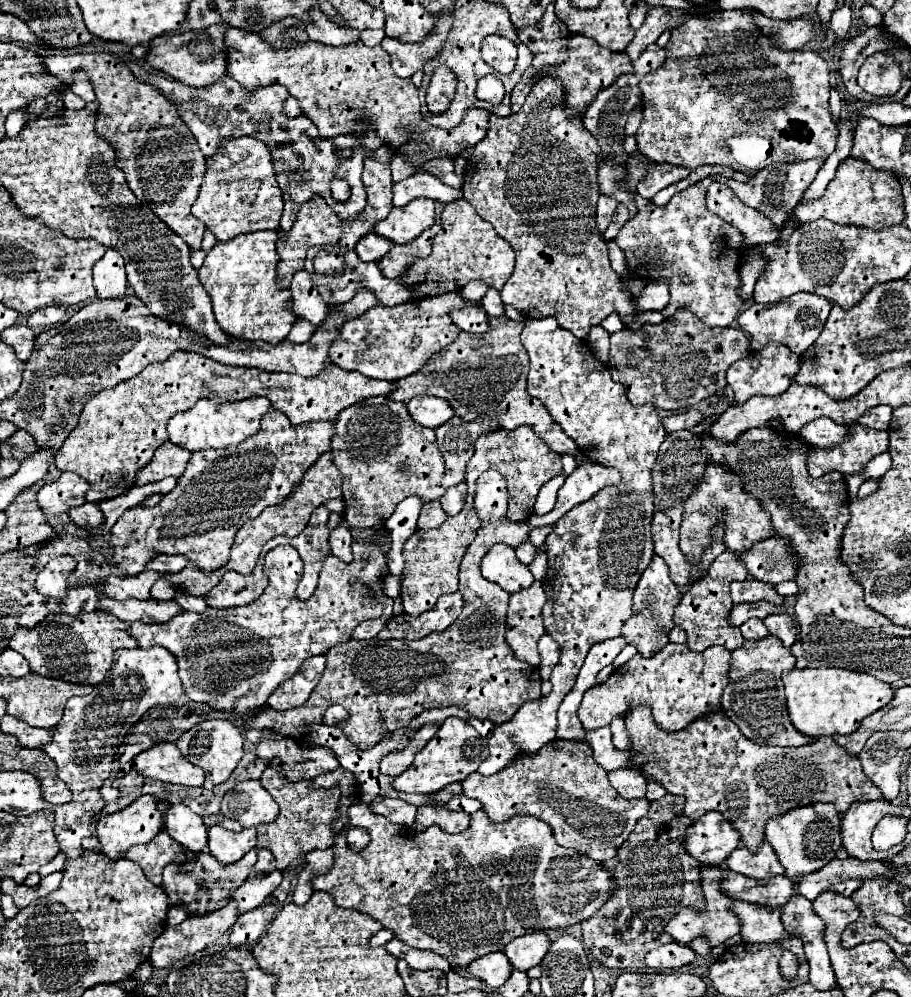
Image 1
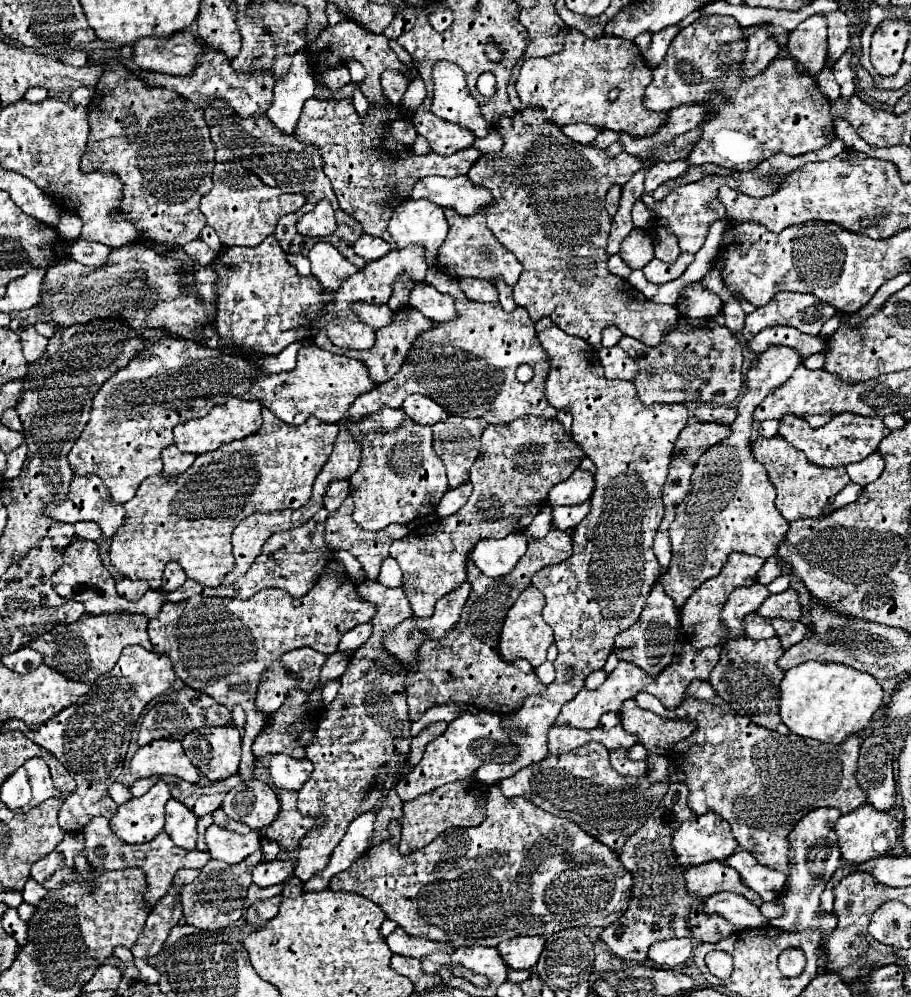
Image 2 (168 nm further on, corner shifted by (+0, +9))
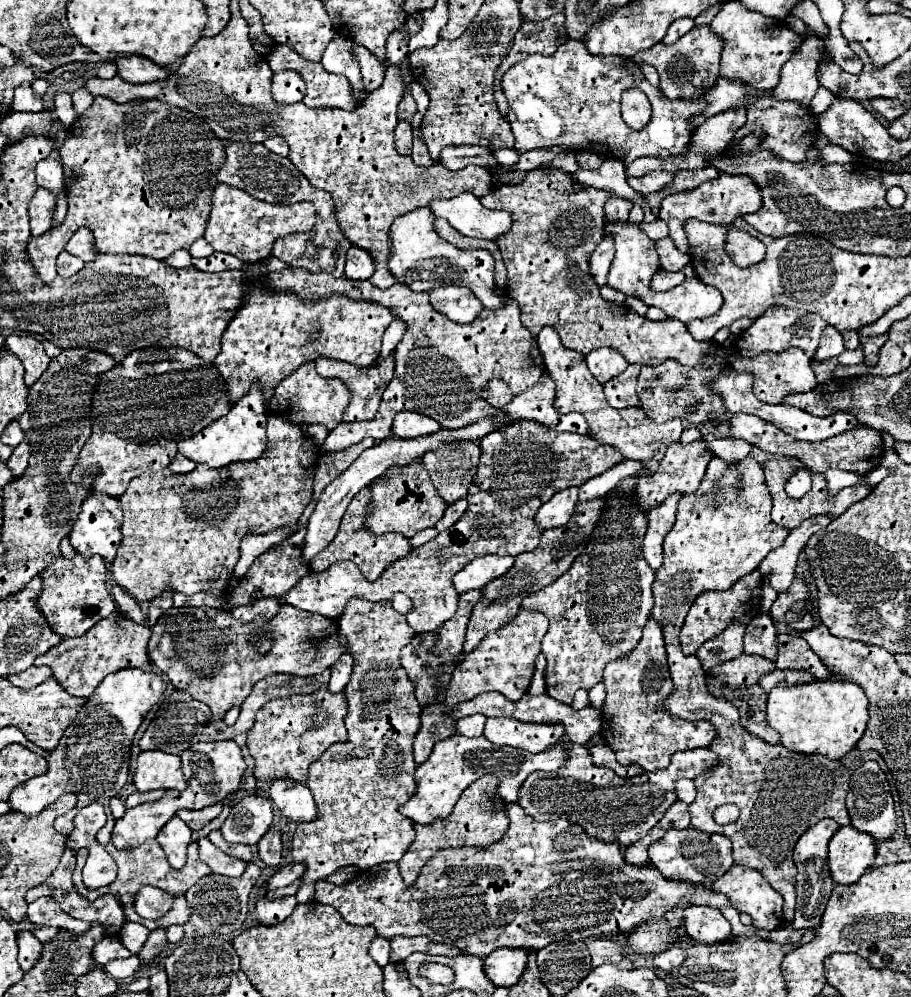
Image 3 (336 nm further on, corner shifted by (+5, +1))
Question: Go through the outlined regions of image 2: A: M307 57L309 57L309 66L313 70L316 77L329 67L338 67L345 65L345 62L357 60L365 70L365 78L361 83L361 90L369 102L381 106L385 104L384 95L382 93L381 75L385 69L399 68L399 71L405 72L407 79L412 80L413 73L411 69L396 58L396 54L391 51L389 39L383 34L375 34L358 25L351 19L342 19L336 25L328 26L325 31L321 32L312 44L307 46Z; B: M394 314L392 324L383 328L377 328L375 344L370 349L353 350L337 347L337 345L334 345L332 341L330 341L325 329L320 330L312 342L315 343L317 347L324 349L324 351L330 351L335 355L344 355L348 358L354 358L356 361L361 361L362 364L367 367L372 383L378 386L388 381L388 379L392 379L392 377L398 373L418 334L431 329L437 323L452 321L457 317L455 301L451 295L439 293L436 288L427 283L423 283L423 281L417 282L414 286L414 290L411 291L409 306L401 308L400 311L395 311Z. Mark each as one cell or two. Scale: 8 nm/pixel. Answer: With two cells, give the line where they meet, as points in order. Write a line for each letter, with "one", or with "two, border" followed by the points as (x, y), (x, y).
A: one
B: two, border (408, 308), (419, 310), (435, 323)

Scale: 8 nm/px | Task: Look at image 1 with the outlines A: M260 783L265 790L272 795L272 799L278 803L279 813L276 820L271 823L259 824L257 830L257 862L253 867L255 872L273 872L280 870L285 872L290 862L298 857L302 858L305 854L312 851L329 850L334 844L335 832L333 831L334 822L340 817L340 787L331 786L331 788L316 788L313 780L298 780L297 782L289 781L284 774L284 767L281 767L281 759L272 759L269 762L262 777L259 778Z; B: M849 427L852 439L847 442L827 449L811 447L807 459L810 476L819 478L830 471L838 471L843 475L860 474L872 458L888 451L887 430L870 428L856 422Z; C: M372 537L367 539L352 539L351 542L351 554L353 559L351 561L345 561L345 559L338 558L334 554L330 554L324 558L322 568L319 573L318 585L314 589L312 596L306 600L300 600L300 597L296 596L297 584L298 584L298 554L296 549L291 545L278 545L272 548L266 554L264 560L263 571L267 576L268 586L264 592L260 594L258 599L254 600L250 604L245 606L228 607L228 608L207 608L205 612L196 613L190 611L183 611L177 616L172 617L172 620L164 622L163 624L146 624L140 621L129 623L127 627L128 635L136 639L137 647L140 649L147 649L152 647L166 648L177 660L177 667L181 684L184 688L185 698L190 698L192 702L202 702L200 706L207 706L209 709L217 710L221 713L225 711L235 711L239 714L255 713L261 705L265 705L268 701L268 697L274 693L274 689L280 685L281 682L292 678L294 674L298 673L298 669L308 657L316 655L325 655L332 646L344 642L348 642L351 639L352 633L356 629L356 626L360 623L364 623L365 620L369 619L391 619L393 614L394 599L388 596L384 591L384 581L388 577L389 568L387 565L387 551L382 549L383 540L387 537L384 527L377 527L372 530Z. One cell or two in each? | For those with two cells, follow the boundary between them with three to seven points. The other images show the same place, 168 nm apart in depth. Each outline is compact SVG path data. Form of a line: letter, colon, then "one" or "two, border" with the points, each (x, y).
A: two, border (257, 849), (259, 847), (267, 848), (273, 855), (276, 868)
B: one
C: one

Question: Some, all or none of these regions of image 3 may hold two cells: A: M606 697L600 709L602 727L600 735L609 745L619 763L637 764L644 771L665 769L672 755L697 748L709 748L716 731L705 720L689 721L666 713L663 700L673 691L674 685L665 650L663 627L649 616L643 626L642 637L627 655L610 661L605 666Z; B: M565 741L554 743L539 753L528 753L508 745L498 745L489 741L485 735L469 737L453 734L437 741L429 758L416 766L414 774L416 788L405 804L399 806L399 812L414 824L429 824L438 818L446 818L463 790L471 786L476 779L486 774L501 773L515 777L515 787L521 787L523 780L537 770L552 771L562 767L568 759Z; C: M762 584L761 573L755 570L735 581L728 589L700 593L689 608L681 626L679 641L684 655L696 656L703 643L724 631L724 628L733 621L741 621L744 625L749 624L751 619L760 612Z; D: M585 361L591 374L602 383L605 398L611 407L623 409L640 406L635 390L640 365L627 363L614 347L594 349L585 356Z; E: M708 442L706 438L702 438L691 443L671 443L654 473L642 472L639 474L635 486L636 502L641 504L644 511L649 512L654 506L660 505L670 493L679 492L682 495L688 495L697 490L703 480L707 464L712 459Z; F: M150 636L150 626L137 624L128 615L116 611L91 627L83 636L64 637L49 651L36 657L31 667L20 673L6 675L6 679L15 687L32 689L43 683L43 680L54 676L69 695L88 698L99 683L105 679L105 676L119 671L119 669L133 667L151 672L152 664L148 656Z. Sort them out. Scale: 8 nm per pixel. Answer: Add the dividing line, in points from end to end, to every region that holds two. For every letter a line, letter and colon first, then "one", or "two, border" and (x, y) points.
A: one
B: one
C: one
D: two, border (629, 363), (621, 372), (602, 384)
E: one
F: two, border (34, 664), (45, 664), (50, 669), (52, 675)

